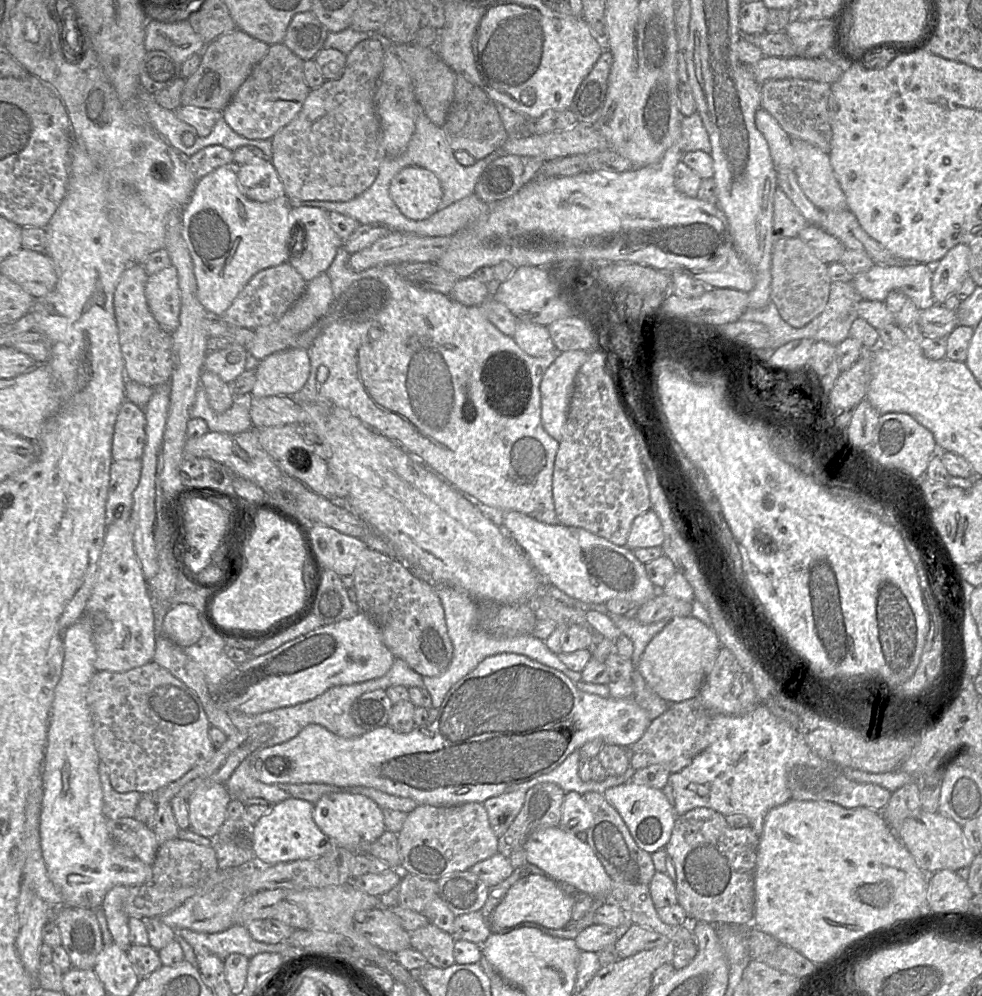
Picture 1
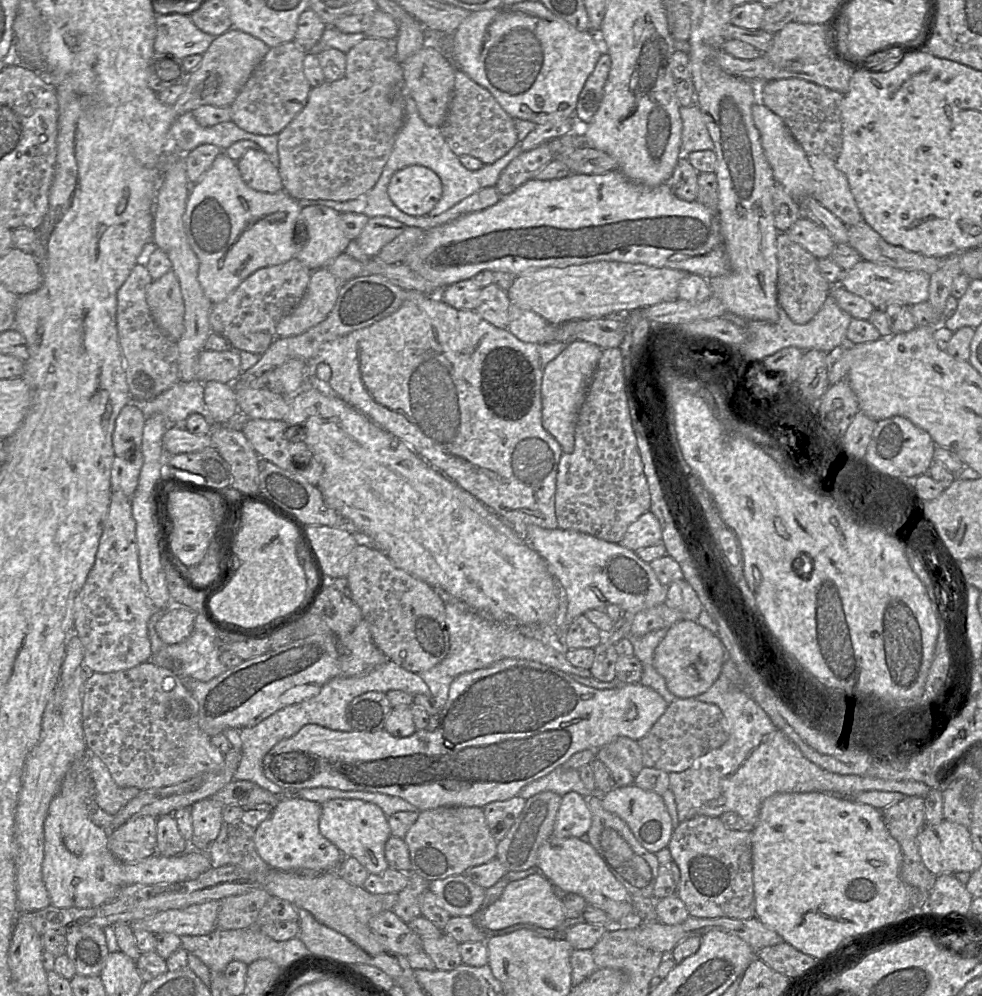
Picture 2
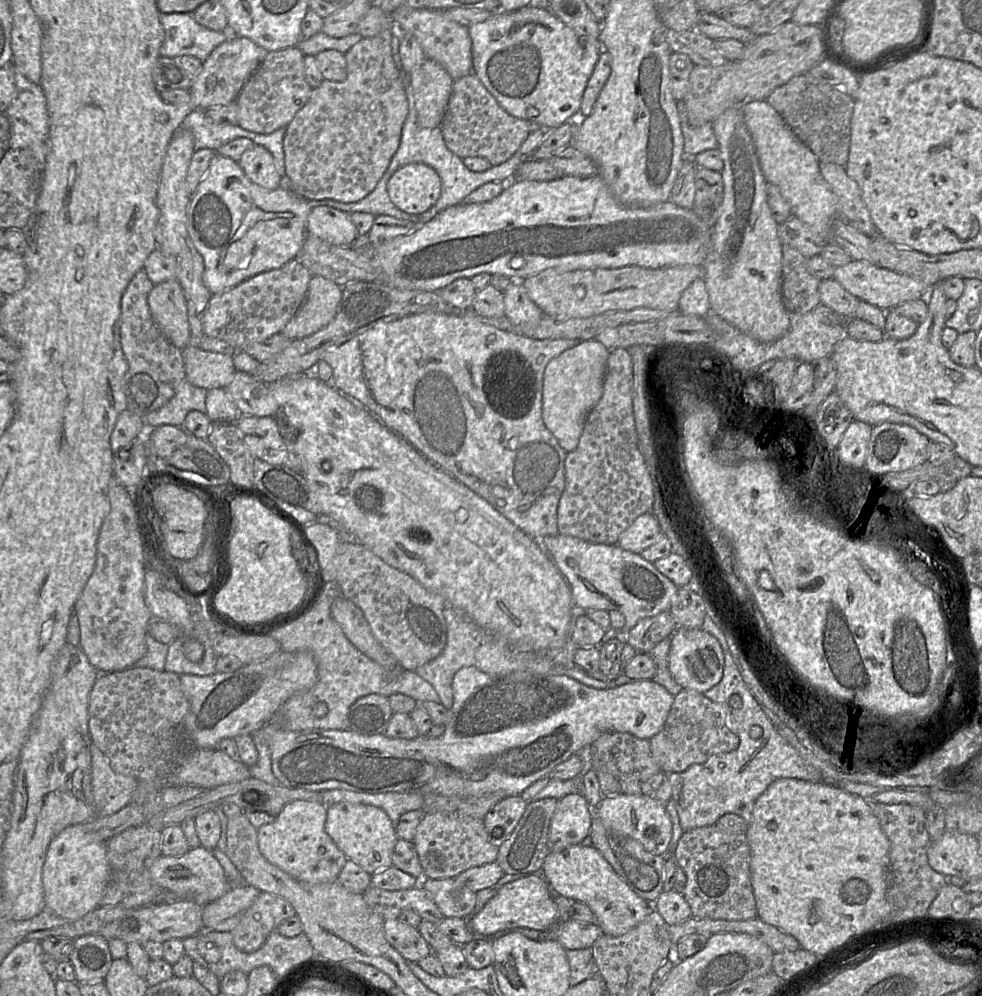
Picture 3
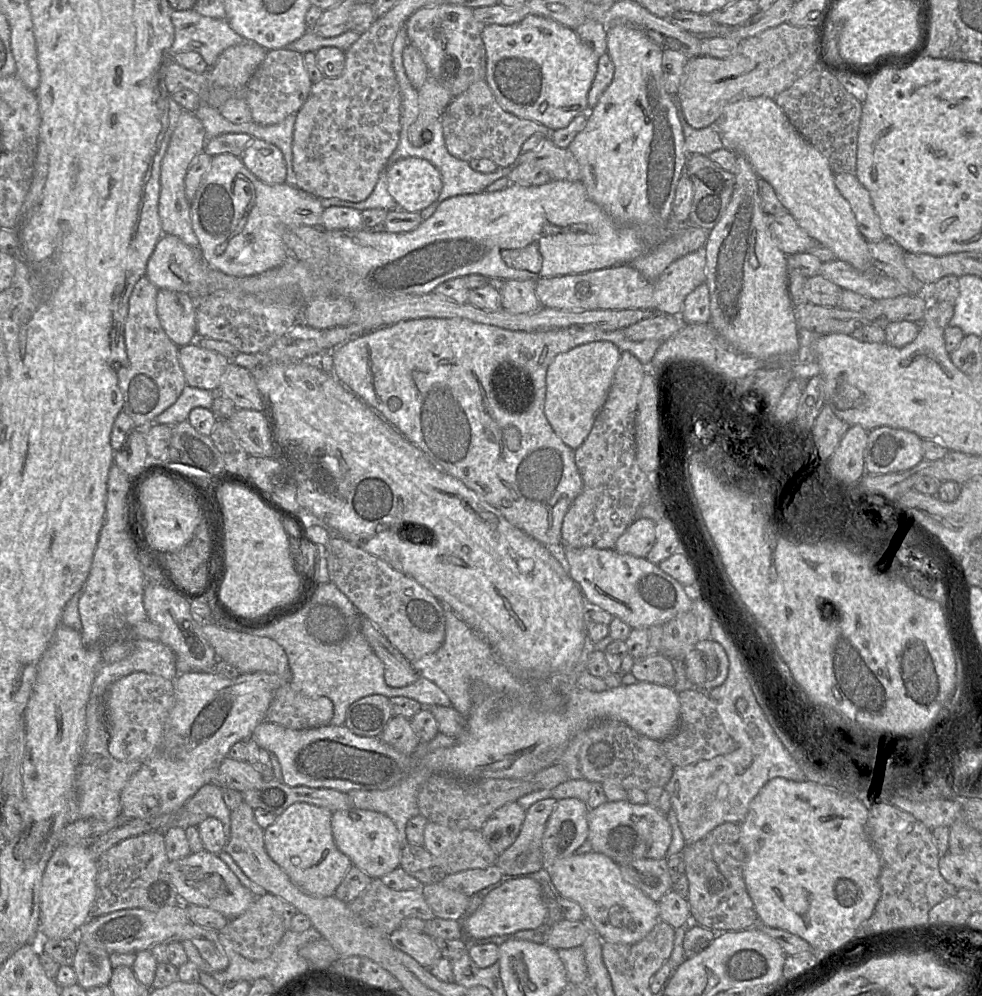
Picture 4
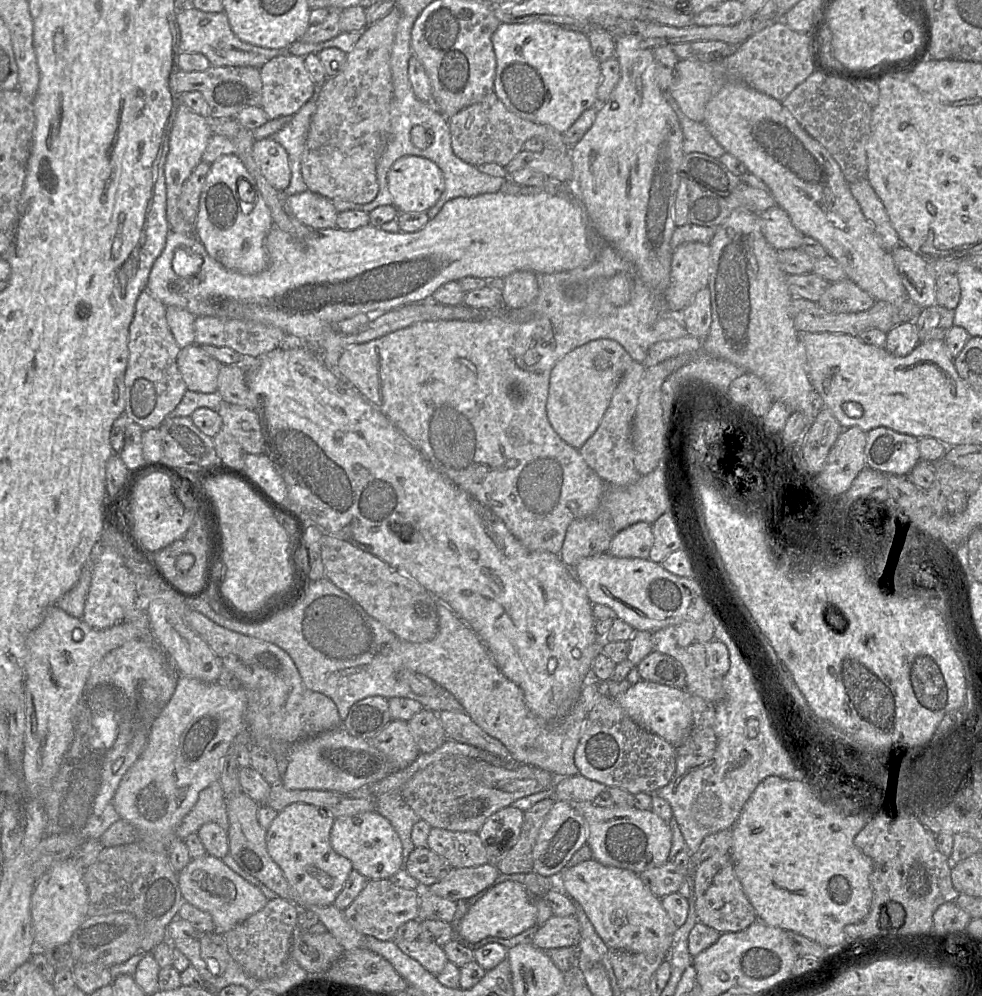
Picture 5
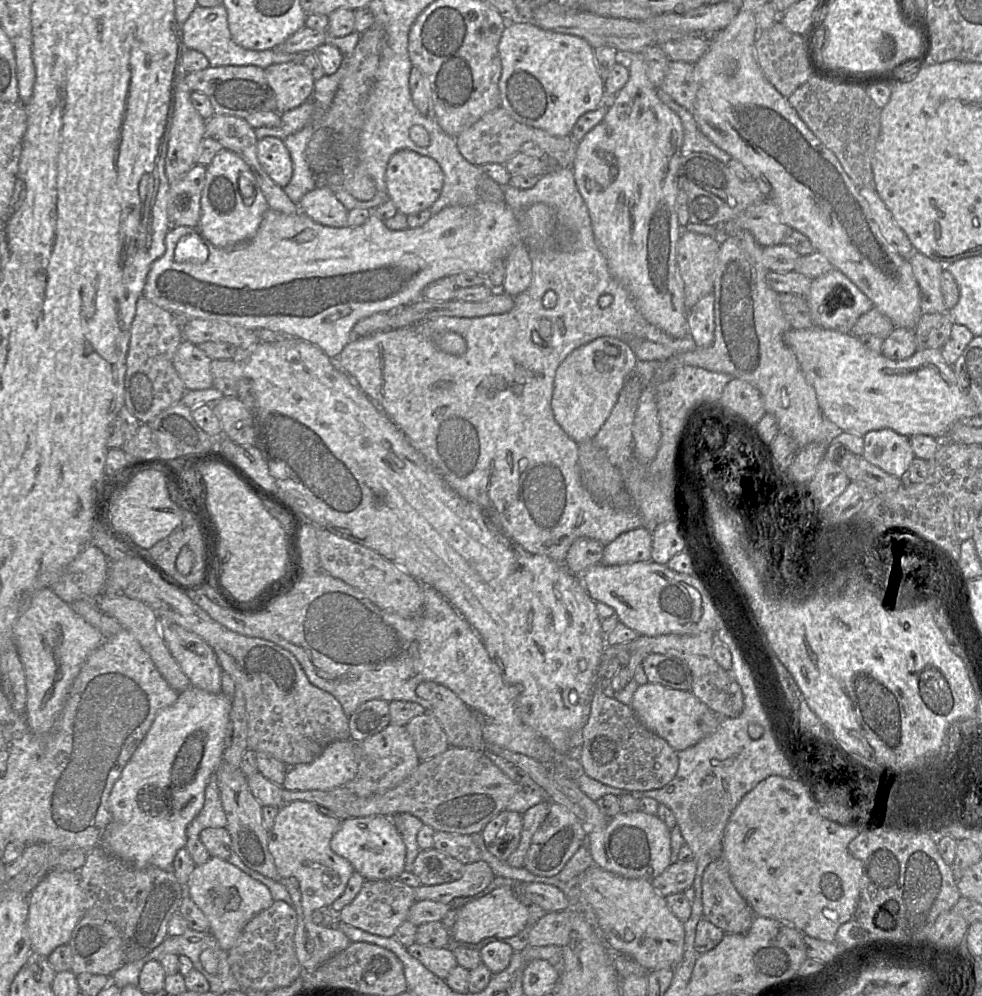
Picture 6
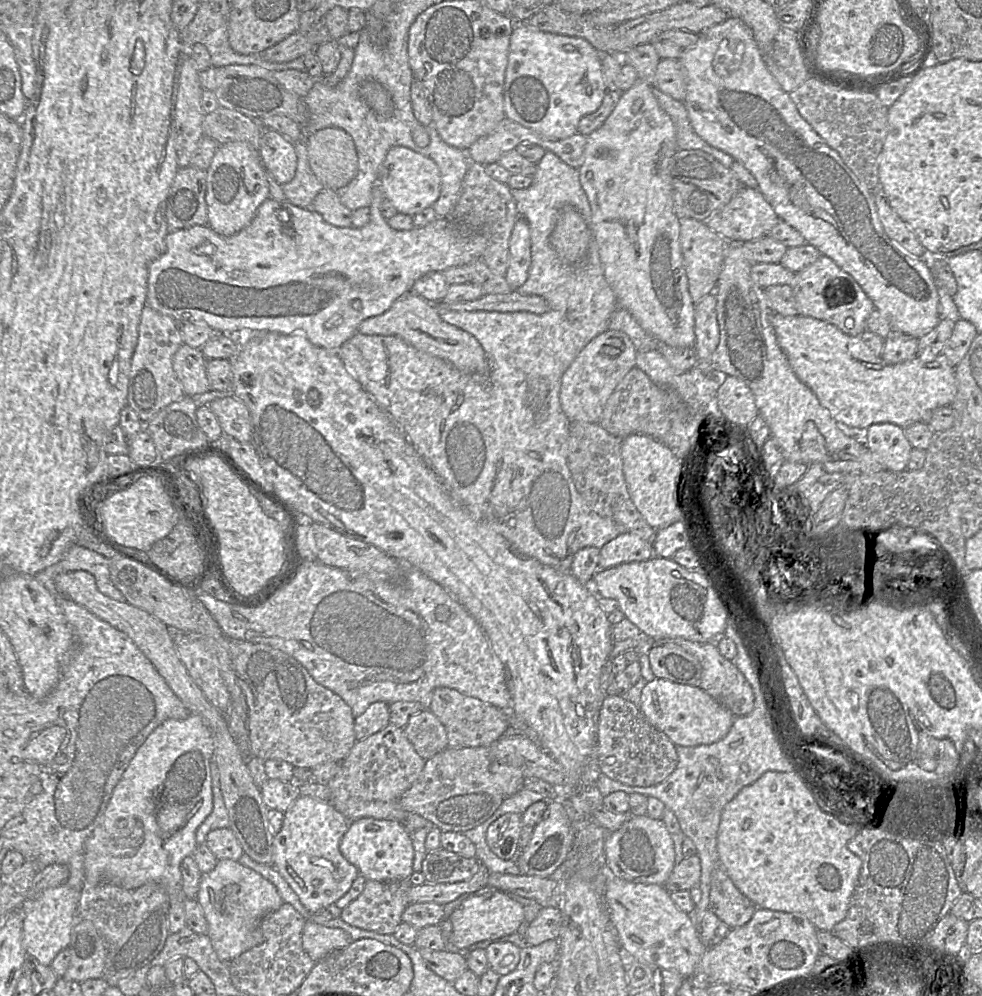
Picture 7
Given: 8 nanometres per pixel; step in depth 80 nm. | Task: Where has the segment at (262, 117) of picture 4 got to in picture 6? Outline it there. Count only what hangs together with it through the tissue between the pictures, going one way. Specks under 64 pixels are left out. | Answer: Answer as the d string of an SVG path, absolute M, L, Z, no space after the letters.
M283 62L264 69L266 80L276 96L276 111L285 113L311 98L315 81L300 62Z

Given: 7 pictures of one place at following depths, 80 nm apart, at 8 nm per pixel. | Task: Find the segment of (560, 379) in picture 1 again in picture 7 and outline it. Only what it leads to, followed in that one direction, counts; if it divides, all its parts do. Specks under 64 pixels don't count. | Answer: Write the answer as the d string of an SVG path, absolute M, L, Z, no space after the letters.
M607 330L593 338L577 355L561 378L561 409L572 421L598 423L604 406L618 383L636 366L636 349L618 330Z

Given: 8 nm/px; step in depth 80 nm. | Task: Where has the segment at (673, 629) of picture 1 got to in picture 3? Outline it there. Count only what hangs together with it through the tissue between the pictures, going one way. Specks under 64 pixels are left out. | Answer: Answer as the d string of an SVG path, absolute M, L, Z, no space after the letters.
M677 629L671 637L668 668L673 679L683 689L692 689L704 693L722 679L724 654L716 638L704 630Z

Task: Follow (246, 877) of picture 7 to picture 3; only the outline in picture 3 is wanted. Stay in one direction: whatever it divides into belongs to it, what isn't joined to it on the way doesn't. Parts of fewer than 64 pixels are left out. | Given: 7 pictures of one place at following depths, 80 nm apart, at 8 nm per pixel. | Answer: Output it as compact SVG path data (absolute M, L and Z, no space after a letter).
M202 846L190 848L182 856L161 855L152 863L149 871L157 885L175 893L182 899L190 899L202 906L218 900L231 889L231 883L213 852Z

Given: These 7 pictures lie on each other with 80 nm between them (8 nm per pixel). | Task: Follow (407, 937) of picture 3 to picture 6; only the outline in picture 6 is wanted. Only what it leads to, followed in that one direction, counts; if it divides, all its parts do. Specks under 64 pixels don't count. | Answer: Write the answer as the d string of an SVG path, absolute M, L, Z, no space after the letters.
M416 942L406 948L407 952L421 962L430 972L445 980L458 964L449 947L431 948Z

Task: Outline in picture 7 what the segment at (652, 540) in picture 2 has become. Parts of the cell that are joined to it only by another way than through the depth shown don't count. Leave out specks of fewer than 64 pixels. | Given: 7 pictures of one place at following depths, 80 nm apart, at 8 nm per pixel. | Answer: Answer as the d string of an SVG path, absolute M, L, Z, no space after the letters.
M625 532L607 542L599 554L599 569L607 569L623 563L640 562L654 556L651 543L638 535Z

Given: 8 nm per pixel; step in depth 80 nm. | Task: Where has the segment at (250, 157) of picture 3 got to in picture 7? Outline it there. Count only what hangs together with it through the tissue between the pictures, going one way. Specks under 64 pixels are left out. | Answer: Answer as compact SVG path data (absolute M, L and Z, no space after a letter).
M273 129L261 135L259 155L267 172L284 185L293 180L297 168L295 144Z

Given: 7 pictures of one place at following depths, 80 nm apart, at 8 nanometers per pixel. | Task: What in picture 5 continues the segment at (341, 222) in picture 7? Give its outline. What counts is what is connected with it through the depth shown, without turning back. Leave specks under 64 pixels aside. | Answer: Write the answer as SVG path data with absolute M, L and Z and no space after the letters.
M309 190L287 196L293 215L309 228L334 228L338 211L332 200Z

